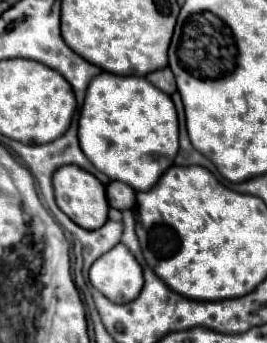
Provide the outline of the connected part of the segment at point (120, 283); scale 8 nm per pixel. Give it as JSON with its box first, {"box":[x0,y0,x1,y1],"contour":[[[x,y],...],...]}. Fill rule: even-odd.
{"box":[90,243,144,303],"contour":[[[118,243],[92,265],[90,283],[114,303],[128,303],[144,285],[142,267],[126,245]]]}

